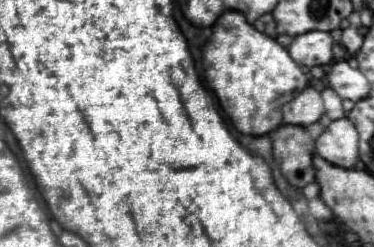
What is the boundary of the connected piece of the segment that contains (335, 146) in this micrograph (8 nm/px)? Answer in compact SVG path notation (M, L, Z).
M348 116L334 120L316 140L316 154L324 160L342 166L354 168L358 162L358 134L356 126Z

